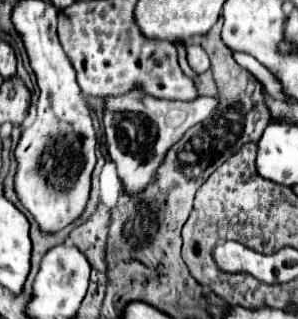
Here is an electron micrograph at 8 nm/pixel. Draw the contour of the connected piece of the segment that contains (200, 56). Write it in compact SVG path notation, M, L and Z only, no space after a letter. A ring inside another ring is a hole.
M192 42L192 44L186 46L186 60L196 74L202 74L210 68L208 54L204 54L204 48L198 42Z

